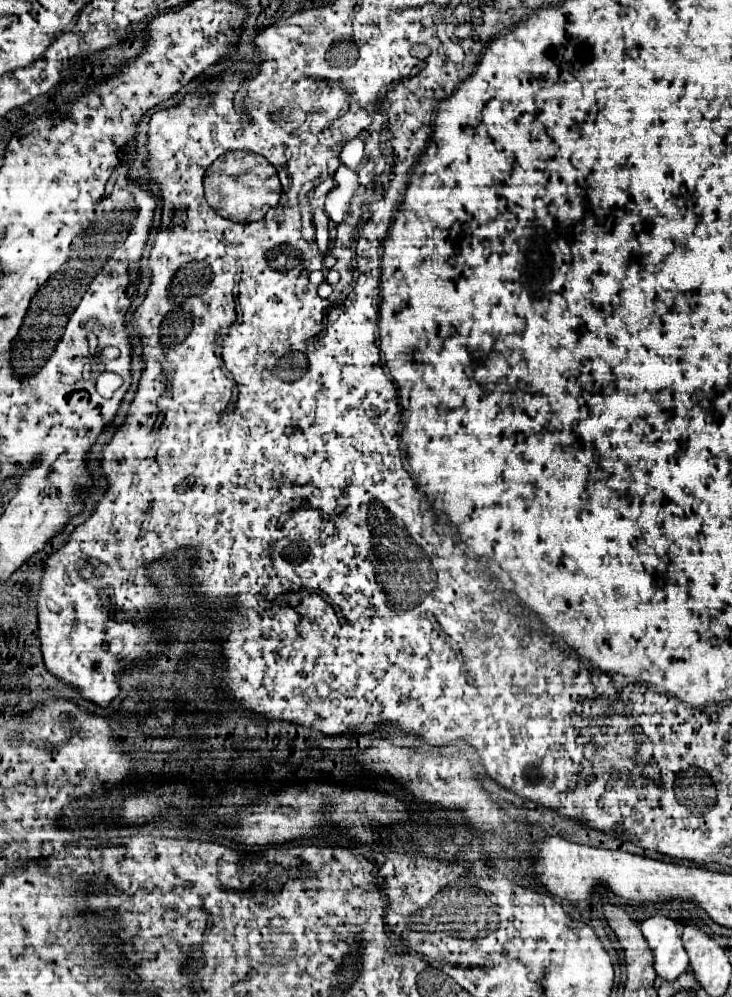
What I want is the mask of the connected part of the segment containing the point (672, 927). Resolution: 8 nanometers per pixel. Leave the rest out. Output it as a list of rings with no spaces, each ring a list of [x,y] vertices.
[[[655,915],[641,921],[643,937],[655,955],[655,971],[667,981],[675,981],[689,967],[689,957],[681,941],[683,923]]]

